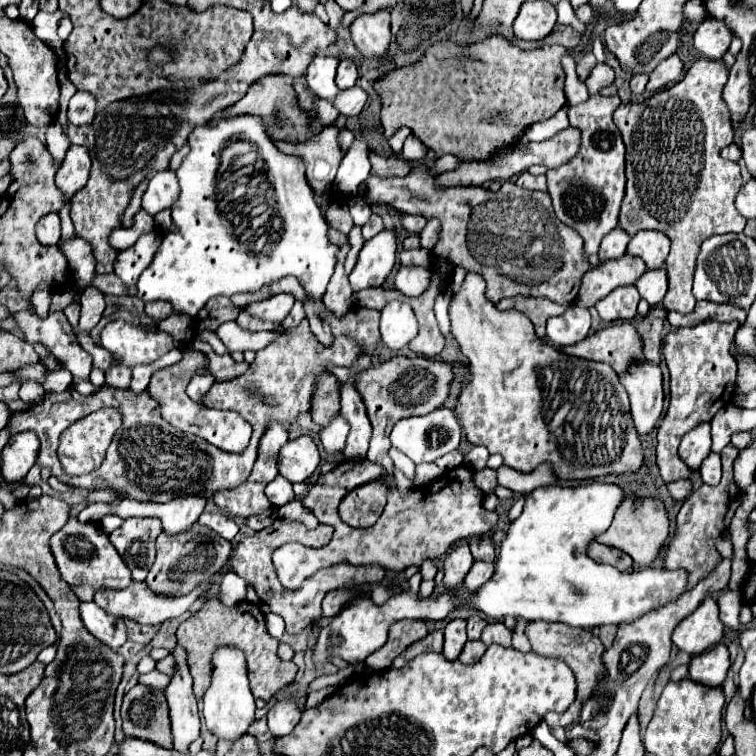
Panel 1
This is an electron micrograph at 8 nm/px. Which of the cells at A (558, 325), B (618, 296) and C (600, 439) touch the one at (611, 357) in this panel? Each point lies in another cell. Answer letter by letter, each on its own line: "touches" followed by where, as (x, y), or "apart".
A: touches (576, 342)
B: touches (619, 320)
C: touches (590, 360)

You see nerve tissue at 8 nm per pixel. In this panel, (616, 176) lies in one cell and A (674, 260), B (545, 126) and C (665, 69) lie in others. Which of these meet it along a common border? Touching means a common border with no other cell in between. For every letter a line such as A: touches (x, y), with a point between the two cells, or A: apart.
A: touches (625, 160)
B: touches (568, 116)
C: apart

